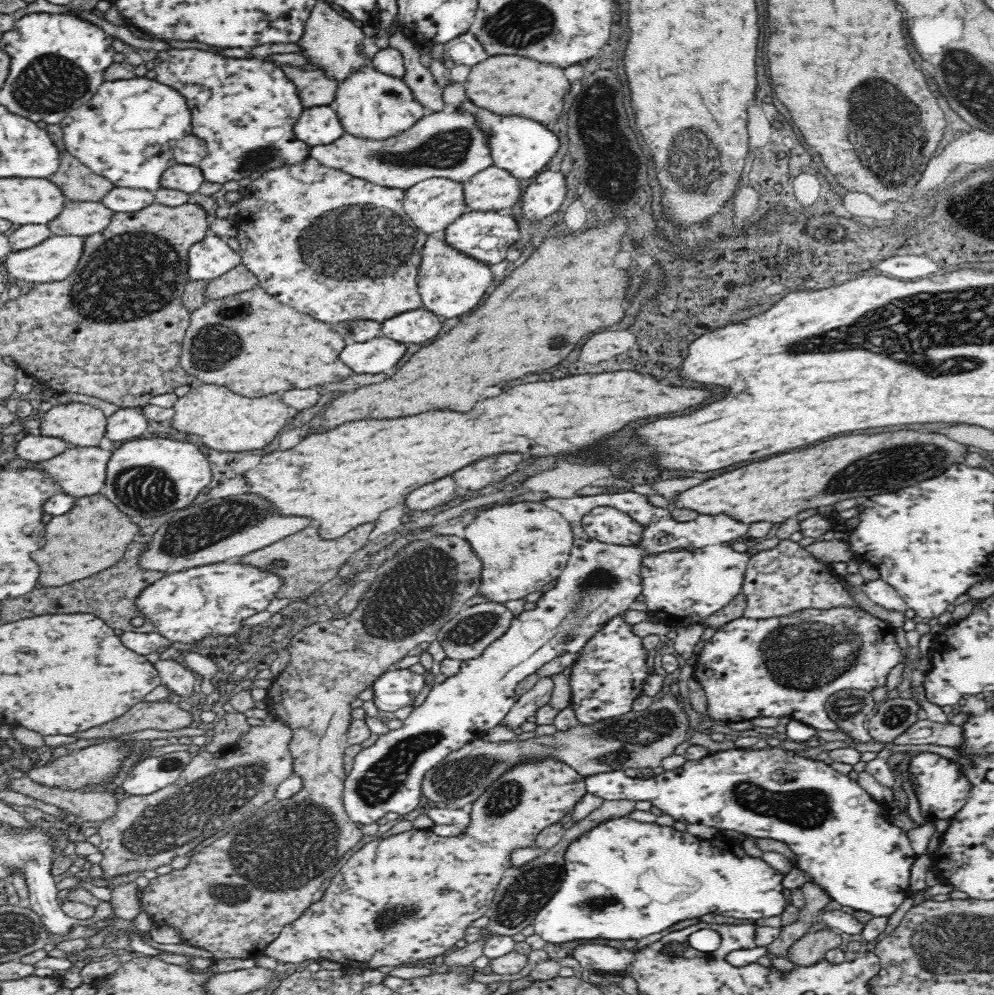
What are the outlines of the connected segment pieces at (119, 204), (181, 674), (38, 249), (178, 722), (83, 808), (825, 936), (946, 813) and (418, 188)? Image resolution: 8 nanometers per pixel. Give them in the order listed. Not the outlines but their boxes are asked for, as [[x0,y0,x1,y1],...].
[[101,188,155,213],[154,659,196,698],[5,235,83,283],[74,700,194,738],[9,775,119,826],[786,930,841,966],[909,752,972,822],[403,178,471,232]]

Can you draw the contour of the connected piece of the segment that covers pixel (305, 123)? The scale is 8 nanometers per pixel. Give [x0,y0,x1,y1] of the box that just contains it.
[292,106,345,148]

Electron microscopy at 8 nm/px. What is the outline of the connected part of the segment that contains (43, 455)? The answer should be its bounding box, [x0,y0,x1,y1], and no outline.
[10,434,70,464]

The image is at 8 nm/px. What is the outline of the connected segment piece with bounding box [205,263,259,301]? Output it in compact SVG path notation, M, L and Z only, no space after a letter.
M240 263L226 274L207 281L205 300L220 300L220 298L258 287L258 283L256 276Z

